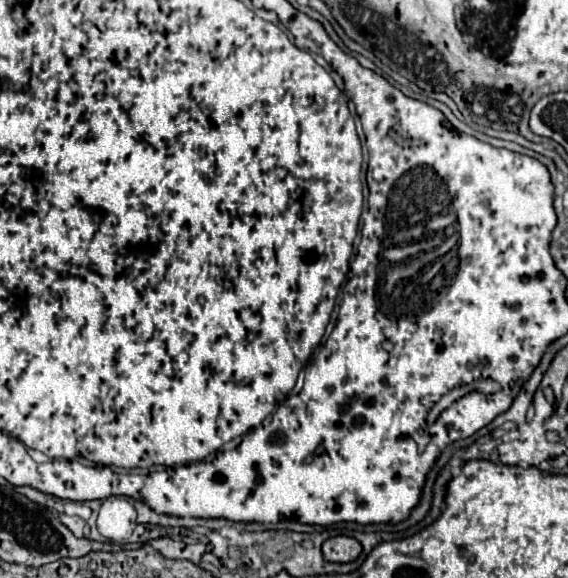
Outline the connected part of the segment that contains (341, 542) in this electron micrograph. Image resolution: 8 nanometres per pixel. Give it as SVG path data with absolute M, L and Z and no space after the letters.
M333 536L323 542L323 554L329 562L351 562L361 554L361 544L351 536Z

